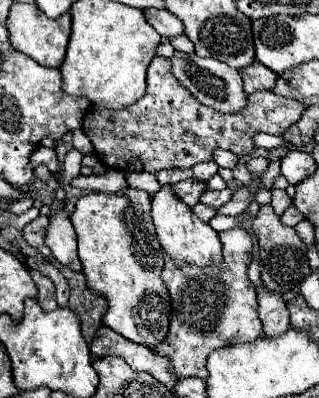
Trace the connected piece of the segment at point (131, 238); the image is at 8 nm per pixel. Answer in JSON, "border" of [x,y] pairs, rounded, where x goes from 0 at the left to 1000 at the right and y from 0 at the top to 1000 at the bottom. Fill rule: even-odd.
{"border":[[[398,472],[392,482],[285,482],[248,497],[223,538],[248,598],[248,648],[273,719],[335,749],[342,779],[323,814],[411,859],[486,874],[530,829],[530,734],[505,704],[511,623],[492,603],[467,533],[473,492],[455,477]]]}

